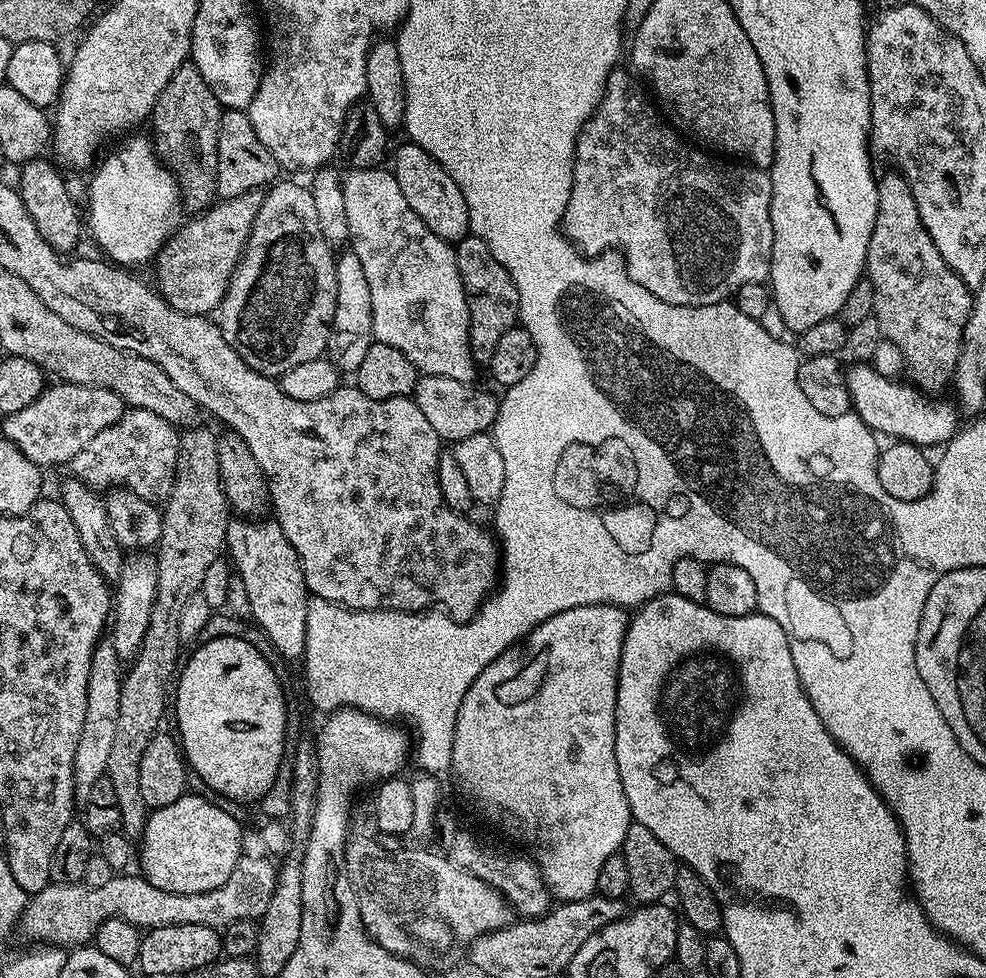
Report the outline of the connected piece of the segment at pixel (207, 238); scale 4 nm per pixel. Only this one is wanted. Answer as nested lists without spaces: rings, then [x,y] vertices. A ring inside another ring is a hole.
[[[263,191],[247,192],[233,200],[220,200],[213,203],[203,212],[193,215],[189,224],[188,221],[181,223],[174,235],[162,246],[154,261],[156,267],[154,287],[168,305],[182,314],[191,316],[208,316],[219,309],[232,276],[240,264],[244,248],[248,244],[254,218],[258,218],[258,206],[262,206],[263,201]]]

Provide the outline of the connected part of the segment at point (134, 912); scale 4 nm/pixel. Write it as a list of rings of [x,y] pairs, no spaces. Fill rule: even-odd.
[[[241,855],[239,862],[234,866],[230,878],[218,886],[218,890],[206,890],[202,894],[174,894],[170,890],[158,890],[158,886],[150,886],[143,875],[128,876],[129,874],[113,875],[112,880],[102,886],[89,888],[81,882],[79,884],[53,884],[44,887],[41,892],[35,893],[24,907],[24,913],[18,921],[19,931],[24,931],[30,939],[36,940],[40,946],[55,946],[65,950],[73,946],[84,946],[95,937],[98,926],[110,918],[122,918],[136,928],[147,930],[161,928],[162,926],[206,926],[223,930],[230,922],[239,920],[259,921],[262,914],[266,914],[266,906],[270,902],[270,894],[274,894],[276,885],[277,865],[263,860],[260,856]]]

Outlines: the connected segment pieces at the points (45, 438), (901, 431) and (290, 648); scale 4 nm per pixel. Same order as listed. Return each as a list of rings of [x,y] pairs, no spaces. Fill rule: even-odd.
[[[56,382],[56,385],[45,387],[38,399],[30,402],[14,414],[3,417],[3,439],[9,440],[30,462],[48,470],[55,464],[67,465],[90,442],[90,438],[102,434],[110,426],[114,426],[124,417],[126,405],[124,399],[114,390],[106,390],[102,386],[82,386]]]
[[[856,362],[851,366],[853,368],[849,367],[846,375],[852,412],[860,416],[865,426],[873,432],[881,437],[892,436],[888,438],[899,438],[901,441],[921,446],[944,446],[956,435],[958,412],[951,399],[948,401],[940,400],[944,398],[933,398],[903,379],[891,380],[890,377],[883,376],[878,369],[871,368],[873,365],[868,362]]]
[[[232,518],[228,522],[228,539],[226,541],[227,555],[232,555],[236,563],[238,578],[244,583],[248,607],[251,619],[256,619],[258,627],[264,631],[264,636],[285,656],[288,660],[299,661],[304,655],[304,643],[306,642],[306,610],[310,593],[302,566],[298,562],[298,554],[294,546],[282,534],[282,526],[274,518]]]

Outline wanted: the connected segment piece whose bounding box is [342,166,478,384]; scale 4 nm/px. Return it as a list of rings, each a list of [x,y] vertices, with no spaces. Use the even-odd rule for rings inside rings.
[[[387,167],[352,168],[343,173],[346,196],[346,222],[350,237],[350,251],[358,254],[366,269],[370,285],[370,306],[374,310],[374,337],[379,343],[402,350],[415,366],[417,373],[425,376],[445,376],[463,384],[471,384],[477,378],[478,365],[472,359],[468,341],[468,303],[458,274],[456,253],[447,240],[438,238],[410,210],[410,202],[402,198],[402,186]]]

